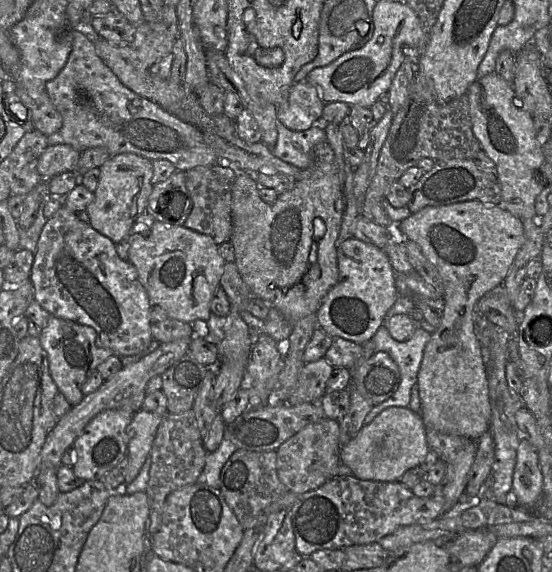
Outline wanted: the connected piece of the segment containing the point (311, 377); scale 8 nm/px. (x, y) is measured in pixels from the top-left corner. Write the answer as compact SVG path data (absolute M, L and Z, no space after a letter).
M325 357L305 364L299 374L297 389L285 404L295 406L303 403L319 403L327 393L327 382L333 369Z

